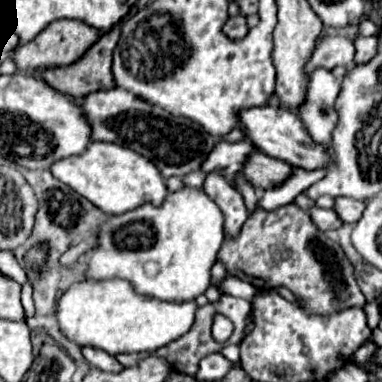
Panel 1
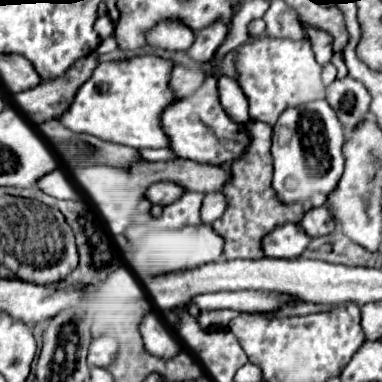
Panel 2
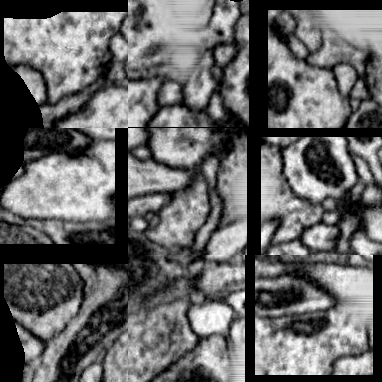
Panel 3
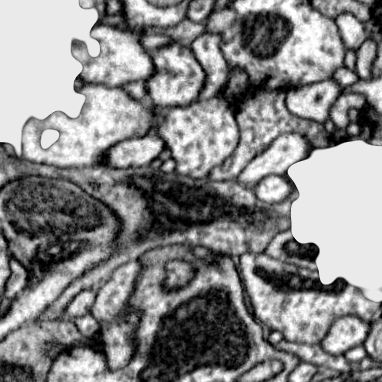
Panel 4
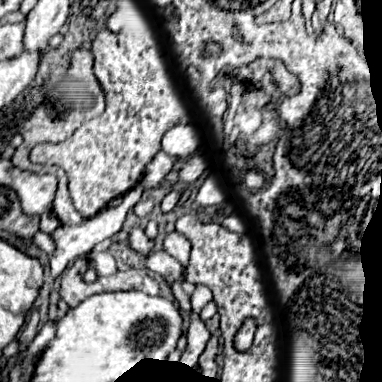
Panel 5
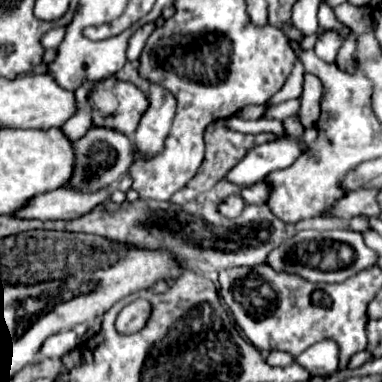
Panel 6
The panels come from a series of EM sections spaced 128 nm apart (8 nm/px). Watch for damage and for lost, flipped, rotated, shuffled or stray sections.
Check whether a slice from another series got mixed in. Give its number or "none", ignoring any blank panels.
5

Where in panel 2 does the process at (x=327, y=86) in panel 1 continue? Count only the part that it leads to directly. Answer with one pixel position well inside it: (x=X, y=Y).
(x=308, y=141)

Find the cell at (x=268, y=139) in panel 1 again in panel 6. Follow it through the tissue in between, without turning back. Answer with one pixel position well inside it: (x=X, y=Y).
(x=133, y=103)

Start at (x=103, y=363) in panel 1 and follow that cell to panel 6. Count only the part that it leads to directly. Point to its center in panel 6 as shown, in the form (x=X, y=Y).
(x=60, y=344)

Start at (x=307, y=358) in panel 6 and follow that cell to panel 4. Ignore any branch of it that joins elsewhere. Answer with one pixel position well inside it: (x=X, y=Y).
(x=349, y=332)

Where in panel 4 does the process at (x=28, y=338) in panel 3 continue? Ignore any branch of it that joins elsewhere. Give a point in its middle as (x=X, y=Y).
(x=20, y=275)

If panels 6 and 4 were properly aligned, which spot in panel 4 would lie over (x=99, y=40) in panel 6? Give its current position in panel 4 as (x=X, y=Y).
(x=151, y=3)

